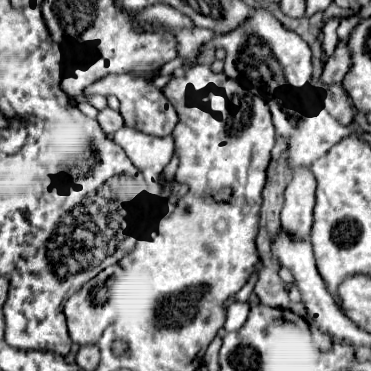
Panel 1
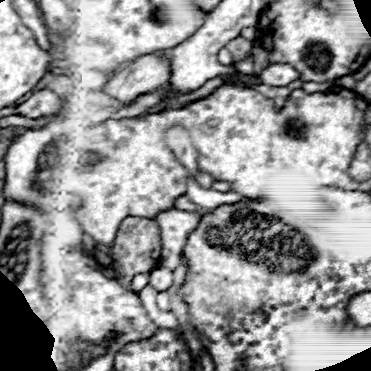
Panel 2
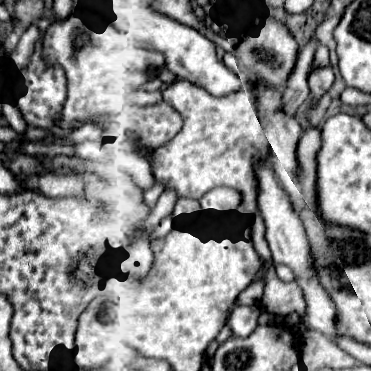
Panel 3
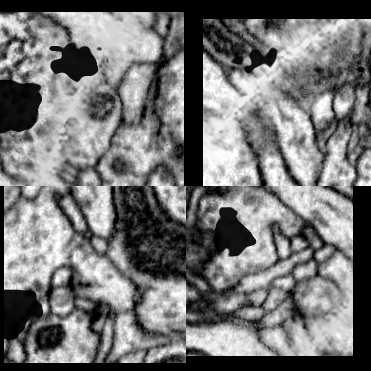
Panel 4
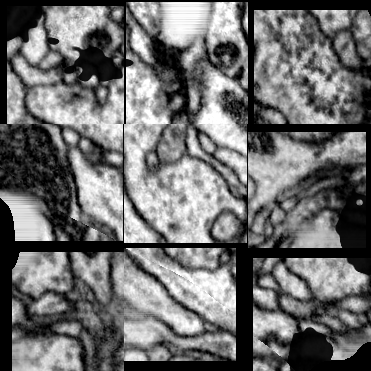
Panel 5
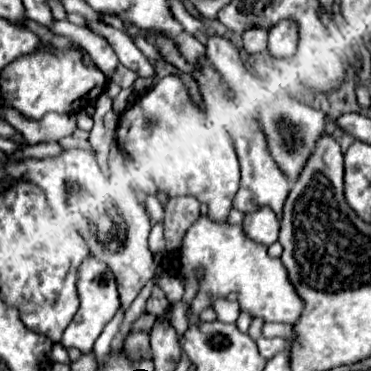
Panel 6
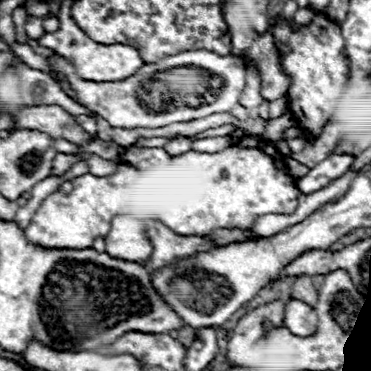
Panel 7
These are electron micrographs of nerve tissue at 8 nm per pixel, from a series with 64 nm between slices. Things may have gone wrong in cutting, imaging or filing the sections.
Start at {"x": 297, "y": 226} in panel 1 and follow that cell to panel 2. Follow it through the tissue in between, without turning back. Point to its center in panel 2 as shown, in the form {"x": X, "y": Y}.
{"x": 135, "y": 78}

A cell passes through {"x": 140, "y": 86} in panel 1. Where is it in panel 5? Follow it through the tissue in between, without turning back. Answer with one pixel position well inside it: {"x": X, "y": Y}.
{"x": 226, "y": 226}

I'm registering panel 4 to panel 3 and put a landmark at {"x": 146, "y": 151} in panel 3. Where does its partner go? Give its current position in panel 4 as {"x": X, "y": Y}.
{"x": 305, "y": 323}

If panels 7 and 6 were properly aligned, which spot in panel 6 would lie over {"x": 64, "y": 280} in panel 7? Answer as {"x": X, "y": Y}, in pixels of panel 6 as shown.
{"x": 315, "y": 274}

